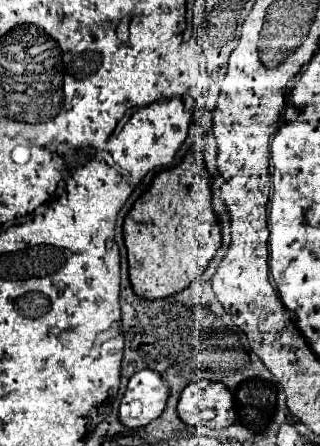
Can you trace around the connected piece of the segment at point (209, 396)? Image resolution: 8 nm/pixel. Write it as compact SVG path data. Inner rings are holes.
M195 381L189 383L177 403L179 419L195 427L227 427L235 421L233 397L223 383Z

